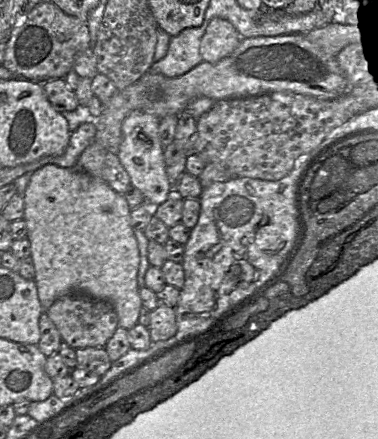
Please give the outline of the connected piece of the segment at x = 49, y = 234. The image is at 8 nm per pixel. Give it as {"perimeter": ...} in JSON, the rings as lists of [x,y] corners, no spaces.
{"perimeter":[[[48,164],[31,174],[30,181],[23,194],[23,200],[23,220],[25,221],[27,228],[26,239],[30,242],[30,258],[35,269],[34,282],[37,287],[37,294],[42,307],[42,313],[45,312],[55,300],[61,297],[68,295],[85,295],[110,303],[118,316],[118,326],[125,328],[126,330],[134,327],[138,323],[139,313],[143,307],[139,295],[140,287],[138,285],[140,256],[137,240],[135,238],[133,227],[131,226],[132,209],[129,208],[124,194],[114,191],[101,177],[89,175],[80,169],[68,169]]]}

